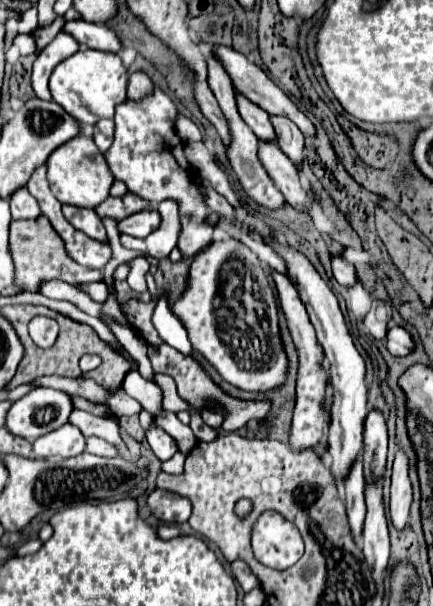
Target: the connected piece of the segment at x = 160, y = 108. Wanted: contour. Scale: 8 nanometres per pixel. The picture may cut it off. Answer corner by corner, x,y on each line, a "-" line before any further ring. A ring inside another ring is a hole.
155,88
153,96
147,100
125,100
115,110
115,140
105,152
105,162
111,174
117,180
123,180
127,188
137,196
149,202
161,202
165,198
175,198
179,202
181,234
177,246
183,256
193,256
213,242
213,226
205,222
211,210
201,202
201,196
193,188
193,170
187,158
183,158
185,144
179,140
173,128
175,116
175,102
159,88

